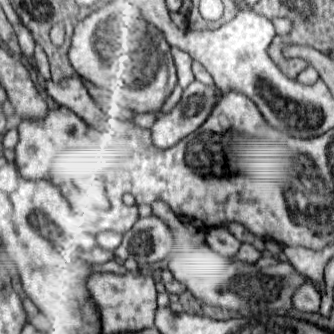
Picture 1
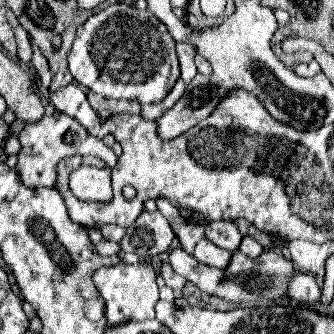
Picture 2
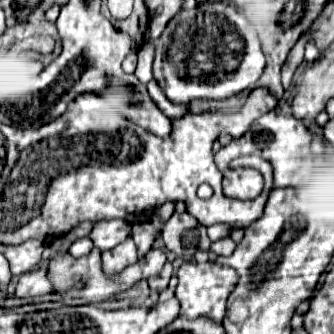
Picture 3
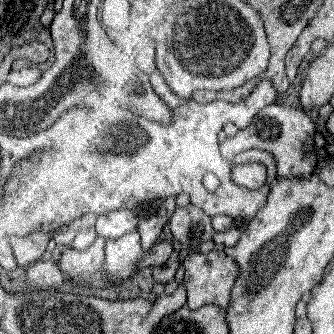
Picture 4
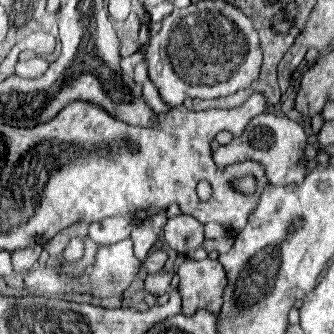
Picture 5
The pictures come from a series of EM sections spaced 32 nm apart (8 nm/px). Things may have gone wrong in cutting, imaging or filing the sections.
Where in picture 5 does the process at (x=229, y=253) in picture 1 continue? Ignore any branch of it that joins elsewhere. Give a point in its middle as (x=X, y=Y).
(x=108, y=232)

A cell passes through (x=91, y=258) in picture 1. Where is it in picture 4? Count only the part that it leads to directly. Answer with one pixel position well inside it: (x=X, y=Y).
(x=229, y=238)

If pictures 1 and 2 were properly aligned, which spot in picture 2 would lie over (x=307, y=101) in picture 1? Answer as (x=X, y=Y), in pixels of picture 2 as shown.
(x=308, y=94)

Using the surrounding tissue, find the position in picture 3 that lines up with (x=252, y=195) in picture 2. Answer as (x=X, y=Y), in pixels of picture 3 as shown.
(x=81, y=195)

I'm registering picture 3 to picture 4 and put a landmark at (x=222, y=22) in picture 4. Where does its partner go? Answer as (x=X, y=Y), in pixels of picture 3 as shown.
(x=216, y=31)

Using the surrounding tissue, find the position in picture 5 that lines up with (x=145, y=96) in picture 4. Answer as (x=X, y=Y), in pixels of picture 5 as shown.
(x=140, y=105)

